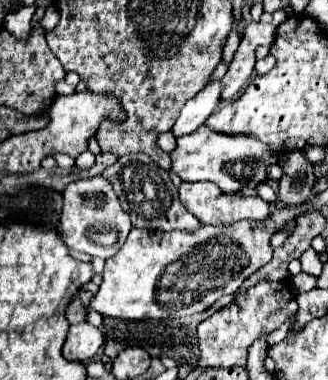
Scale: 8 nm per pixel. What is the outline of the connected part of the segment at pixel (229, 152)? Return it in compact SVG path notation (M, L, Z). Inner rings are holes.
M201 125L197 131L179 137L177 147L171 155L171 171L181 177L181 181L211 181L223 193L235 193L243 187L255 187L259 181L265 181L265 169L271 163L277 163L265 143L247 135L223 135L211 131L207 125Z

